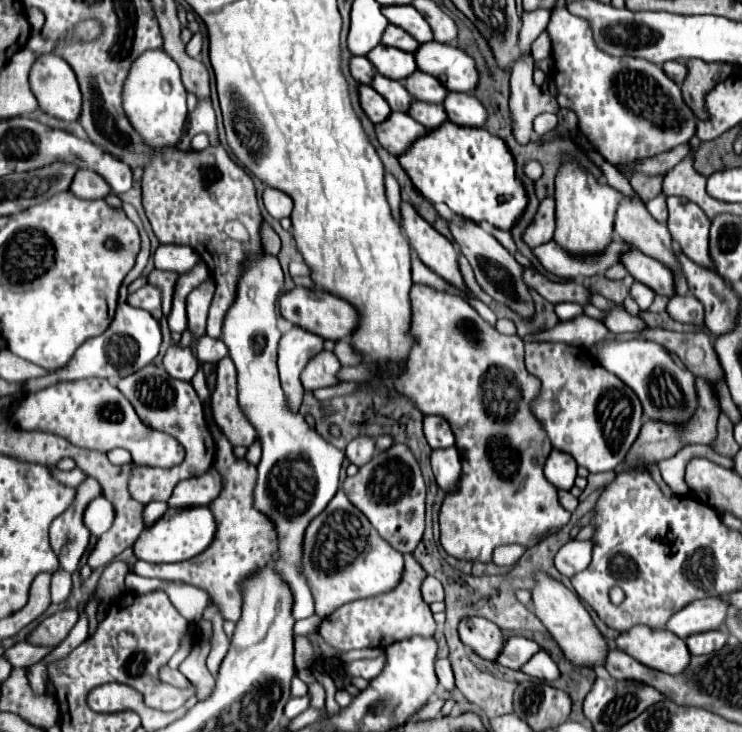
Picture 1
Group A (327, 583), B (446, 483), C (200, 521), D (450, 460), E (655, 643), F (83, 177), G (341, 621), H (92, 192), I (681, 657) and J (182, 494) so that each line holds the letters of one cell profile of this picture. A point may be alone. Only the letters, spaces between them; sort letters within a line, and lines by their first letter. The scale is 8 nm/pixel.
A
B D
C
E I
F H
G
J

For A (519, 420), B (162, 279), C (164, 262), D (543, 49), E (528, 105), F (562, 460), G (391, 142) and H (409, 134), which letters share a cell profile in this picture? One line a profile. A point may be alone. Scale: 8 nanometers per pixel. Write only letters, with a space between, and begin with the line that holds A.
A
B
C
D
E
F
G H

